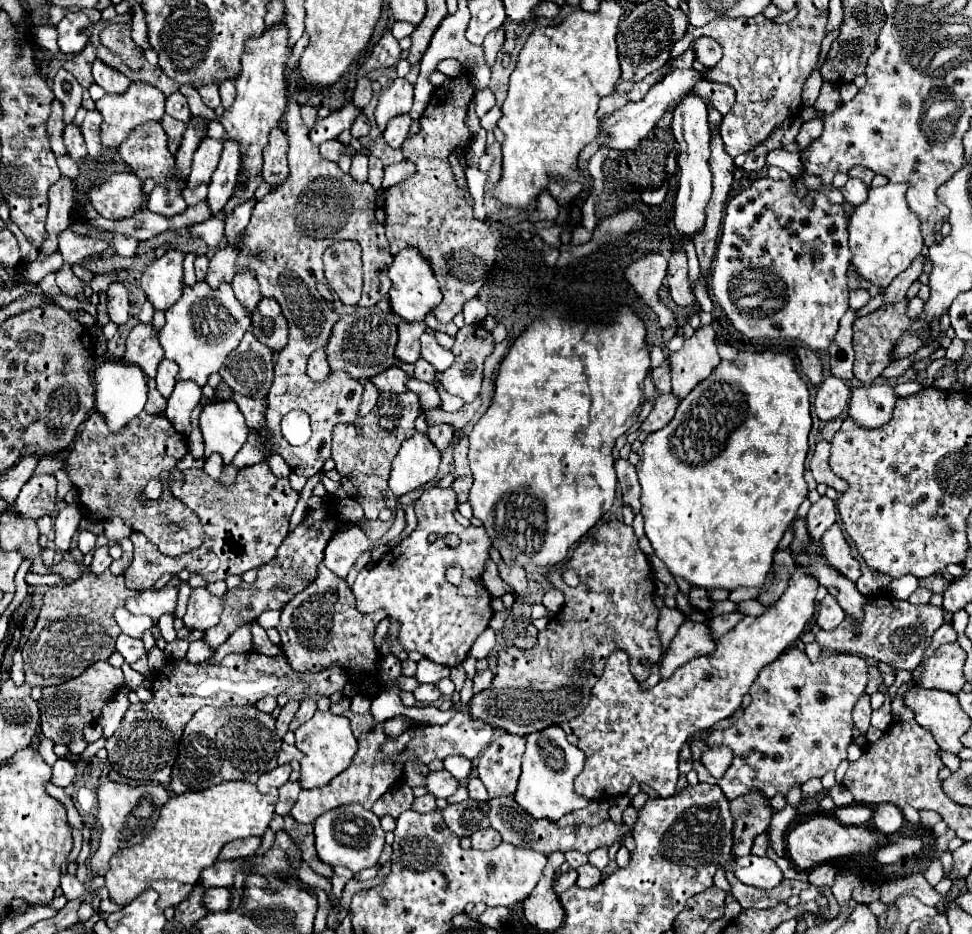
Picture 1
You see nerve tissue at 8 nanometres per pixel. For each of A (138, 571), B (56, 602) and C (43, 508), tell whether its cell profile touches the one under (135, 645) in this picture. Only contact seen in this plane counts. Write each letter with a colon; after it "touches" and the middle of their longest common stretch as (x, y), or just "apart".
A: apart
B: touches (115, 641)
C: apart

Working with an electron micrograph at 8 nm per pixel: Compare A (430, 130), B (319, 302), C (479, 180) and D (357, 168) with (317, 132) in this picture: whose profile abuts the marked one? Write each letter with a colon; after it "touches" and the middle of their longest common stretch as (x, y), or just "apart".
A: apart
B: touches (310, 140)
C: apart
D: apart

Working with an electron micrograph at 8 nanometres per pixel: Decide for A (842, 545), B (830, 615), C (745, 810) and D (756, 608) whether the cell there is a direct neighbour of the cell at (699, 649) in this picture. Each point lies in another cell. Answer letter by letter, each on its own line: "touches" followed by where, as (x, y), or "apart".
A: apart
B: apart
C: apart
D: apart

